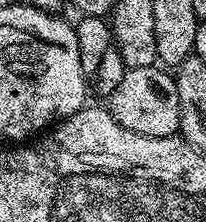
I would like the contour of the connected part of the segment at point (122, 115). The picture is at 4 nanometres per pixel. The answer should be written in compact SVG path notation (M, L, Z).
M157 64L127 69L116 91L108 94L110 114L120 127L128 127L128 131L136 131L136 135L153 137L173 137L181 130L180 95L174 77L165 72L169 73Z

